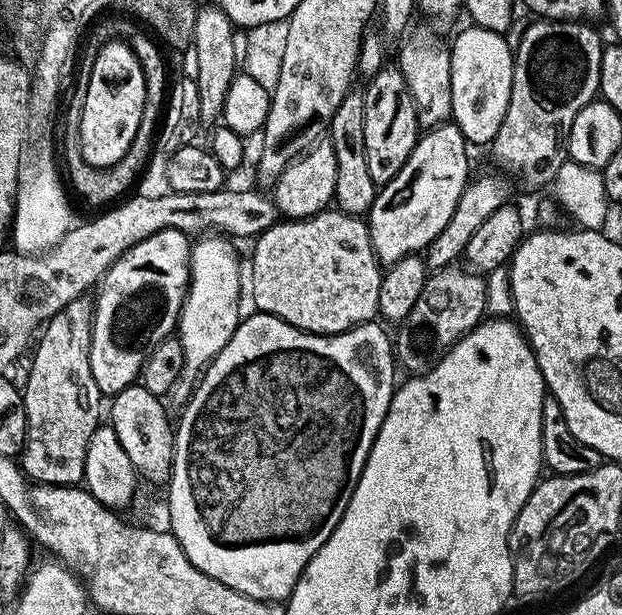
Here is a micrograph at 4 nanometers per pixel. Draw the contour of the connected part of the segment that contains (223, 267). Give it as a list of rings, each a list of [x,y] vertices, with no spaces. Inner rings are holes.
[[[204,234],[196,241],[190,248],[188,286],[184,294],[184,304],[180,307],[178,321],[178,339],[182,346],[184,361],[180,373],[174,378],[173,385],[162,397],[164,407],[172,414],[176,414],[183,404],[185,407],[191,401],[196,385],[204,374],[204,369],[224,349],[226,342],[234,334],[234,330],[240,325],[242,319],[240,260],[232,249],[233,241],[220,234]]]

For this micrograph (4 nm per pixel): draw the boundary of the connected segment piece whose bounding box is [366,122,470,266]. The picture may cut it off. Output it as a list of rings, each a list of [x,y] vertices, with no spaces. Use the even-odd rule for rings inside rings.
[[[454,122],[437,124],[435,128],[427,129],[417,139],[410,158],[406,158],[406,166],[402,166],[402,170],[398,170],[398,174],[394,174],[394,178],[390,178],[390,182],[386,182],[377,191],[374,202],[366,213],[366,223],[372,249],[381,265],[393,264],[406,255],[427,249],[432,239],[446,228],[446,222],[450,222],[465,188],[470,183],[468,148],[470,148],[469,141],[465,140],[458,125]]]

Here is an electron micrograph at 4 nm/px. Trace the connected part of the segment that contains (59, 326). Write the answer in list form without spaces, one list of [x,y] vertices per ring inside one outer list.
[[[60,311],[43,325],[28,368],[28,381],[22,384],[27,432],[18,463],[24,475],[38,484],[79,485],[84,479],[90,434],[102,420],[102,393],[98,382],[94,382],[94,374],[90,374],[92,317],[68,314]]]

